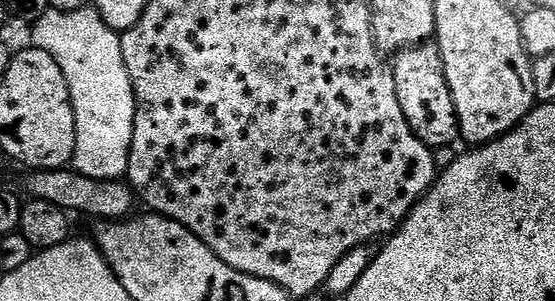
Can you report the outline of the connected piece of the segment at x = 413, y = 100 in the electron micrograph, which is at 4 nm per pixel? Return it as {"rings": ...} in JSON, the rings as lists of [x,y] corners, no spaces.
{"rings":[[[437,44],[414,45],[393,54],[392,72],[396,99],[400,99],[400,111],[404,111],[404,119],[408,119],[408,127],[412,127],[416,139],[420,139],[432,151],[439,151],[454,140],[457,142],[460,137],[458,116],[448,79],[444,75],[444,59]]]}

